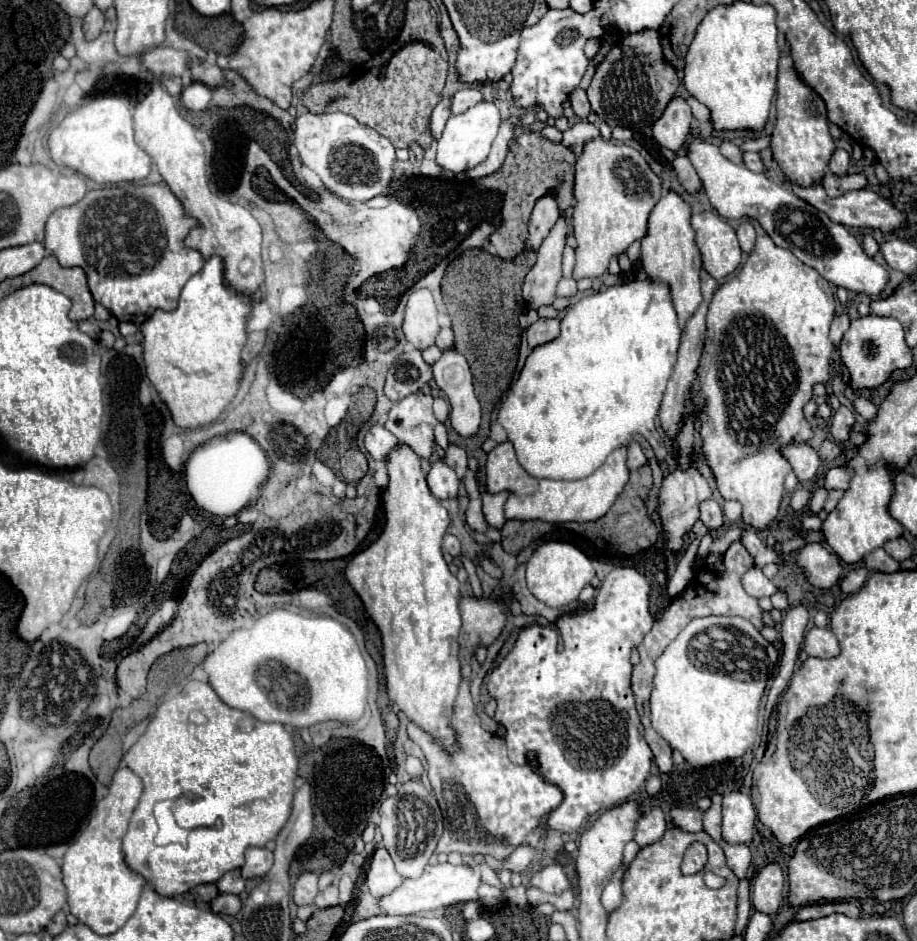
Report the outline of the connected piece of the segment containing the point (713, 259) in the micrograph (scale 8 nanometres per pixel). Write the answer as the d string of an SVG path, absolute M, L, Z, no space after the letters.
M699 212L691 216L703 270L715 280L725 278L741 264L741 248L735 230L717 212Z

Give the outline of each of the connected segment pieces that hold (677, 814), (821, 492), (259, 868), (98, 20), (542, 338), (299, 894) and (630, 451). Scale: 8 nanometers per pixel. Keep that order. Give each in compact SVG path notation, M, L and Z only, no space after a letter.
M671 808L671 822L683 832L701 832L701 812L693 808Z
M821 486L821 488L817 488L817 490L813 492L813 496L811 496L811 500L809 500L809 510L811 510L813 514L819 514L819 512L823 510L825 500L827 500L827 490Z
M249 848L245 852L245 864L241 868L241 876L245 878L261 878L273 864L273 852L267 848Z
M93 8L85 14L83 18L83 32L85 32L85 40L95 40L101 30L103 30L103 24L105 24L105 16L99 8Z
M539 318L535 324L531 324L527 328L527 340L529 340L529 346L535 348L535 346L541 346L545 342L551 342L559 336L561 328L559 328L559 318Z
M305 872L297 878L295 886L293 886L293 902L297 906L307 906L313 904L313 898L317 894L317 874L313 872Z
M635 440L627 442L627 464L629 464L629 468L641 468L645 462L647 462L647 458L643 456L641 446Z

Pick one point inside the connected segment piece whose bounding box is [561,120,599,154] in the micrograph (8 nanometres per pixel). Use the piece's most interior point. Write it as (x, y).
(578, 134)

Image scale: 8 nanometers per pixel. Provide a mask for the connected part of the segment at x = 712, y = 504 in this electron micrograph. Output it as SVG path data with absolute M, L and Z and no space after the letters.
M705 500L701 504L701 522L709 528L709 530L719 530L723 526L723 518L721 518L721 506L715 500Z

